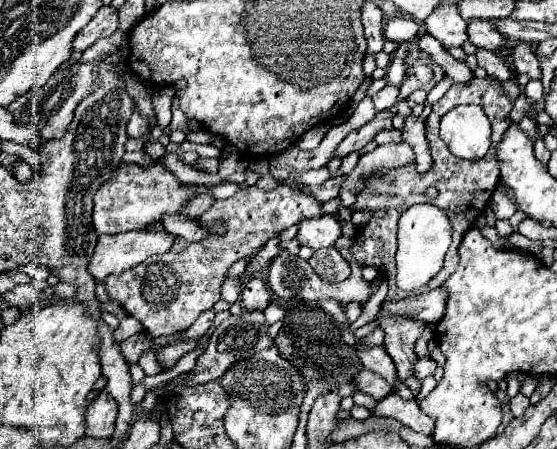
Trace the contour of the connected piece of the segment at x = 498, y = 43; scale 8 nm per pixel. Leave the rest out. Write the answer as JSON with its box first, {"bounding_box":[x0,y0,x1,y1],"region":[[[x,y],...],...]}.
{"bounding_box":[467,18,505,54],"region":[[[477,18],[471,20],[467,36],[477,48],[487,48],[495,54],[505,48],[505,38],[501,38],[501,34],[497,34],[497,30],[493,30],[493,26],[489,26],[487,20],[477,20]]]}

